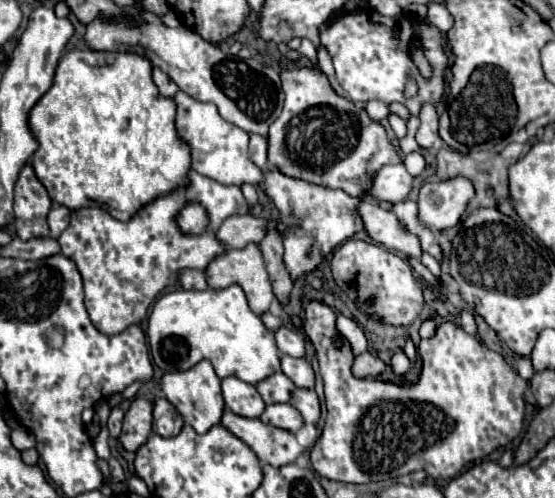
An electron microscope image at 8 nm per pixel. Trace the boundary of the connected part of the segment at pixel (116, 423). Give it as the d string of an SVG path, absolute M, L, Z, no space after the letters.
M115 407L115 409L111 409L111 415L109 415L109 419L107 419L107 429L109 429L109 433L111 433L111 437L119 437L119 433L121 433L121 423L123 423L123 409L121 407Z

